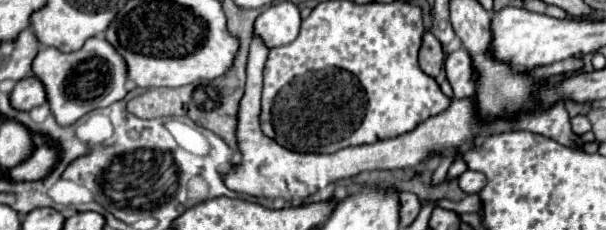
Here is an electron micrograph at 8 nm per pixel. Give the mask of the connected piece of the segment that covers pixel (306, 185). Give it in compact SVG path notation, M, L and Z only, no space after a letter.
M252 40L248 66L246 66L248 78L246 78L244 96L238 106L238 124L236 124L236 140L238 140L238 150L242 154L242 162L222 176L224 184L234 192L242 192L250 196L268 196L268 198L282 196L288 202L292 202L294 198L304 200L312 192L324 190L328 184L340 178L350 178L364 170L414 168L432 156L440 156L462 144L464 146L470 144L476 136L490 136L490 134L506 132L506 130L530 130L530 132L548 136L568 148L578 148L578 150L584 148L582 138L576 136L570 128L570 118L568 118L564 104L554 104L550 110L536 112L536 116L524 116L524 120L516 120L516 124L512 124L512 120L498 120L496 124L480 124L474 114L472 98L464 98L464 100L452 100L448 110L424 120L414 130L400 134L396 138L388 138L388 140L380 140L380 142L364 144L364 146L354 146L354 148L342 148L334 154L292 152L276 144L272 138L264 136L264 132L260 130L258 116L260 116L260 94L262 94L262 68L264 68L266 56L268 56L268 48L264 48L260 40Z

